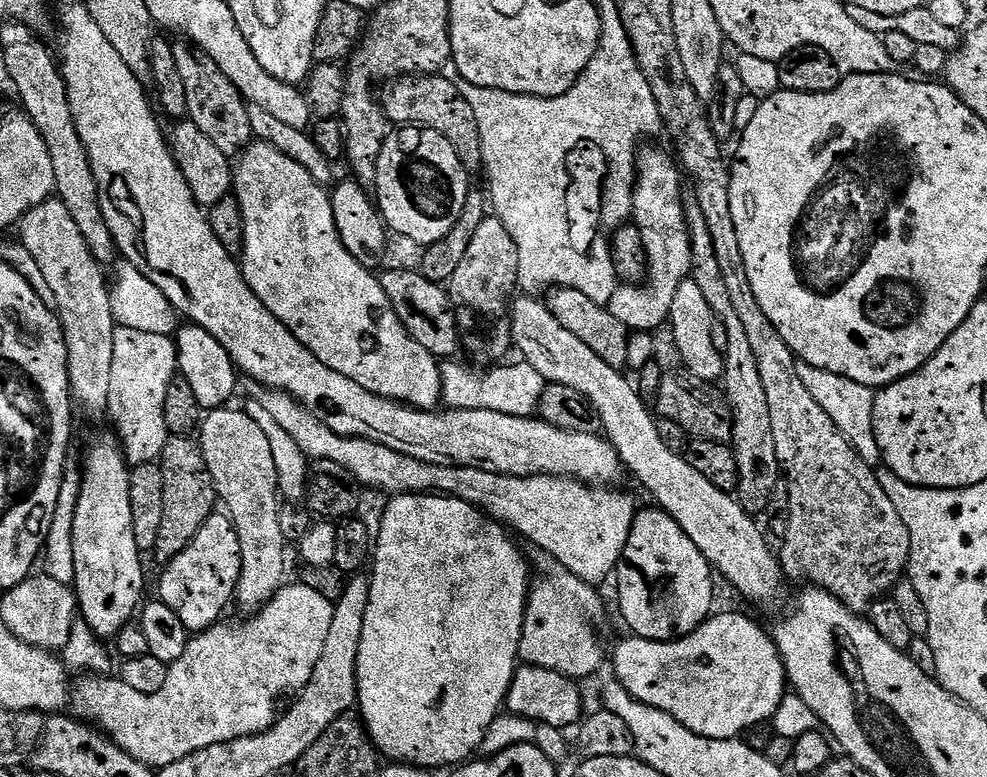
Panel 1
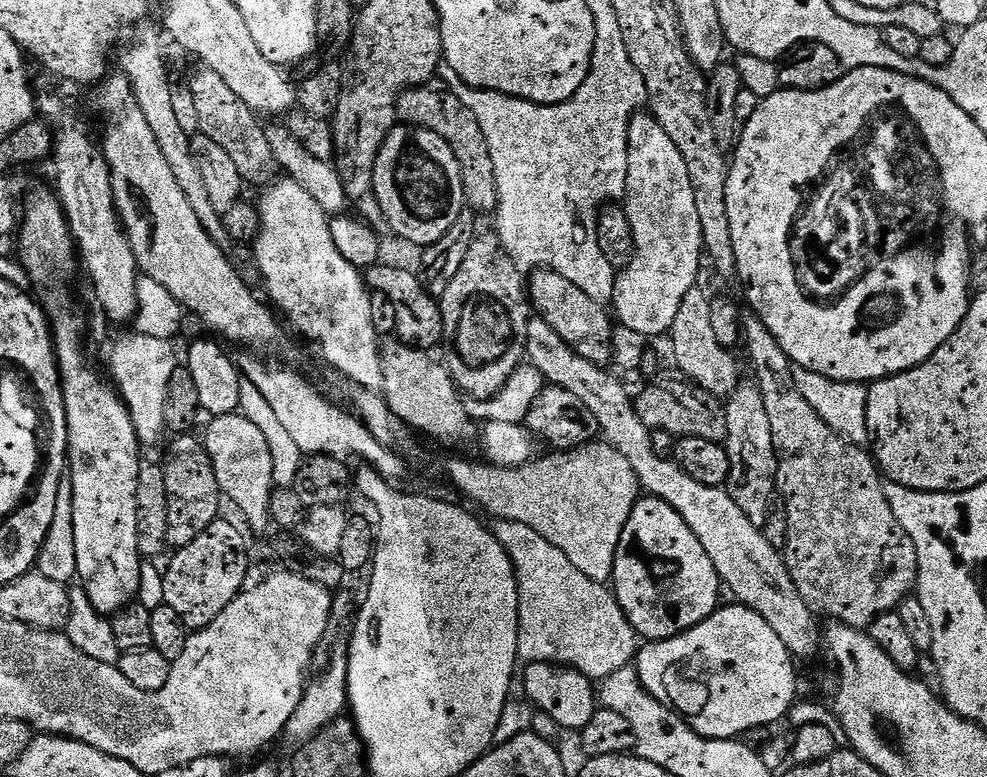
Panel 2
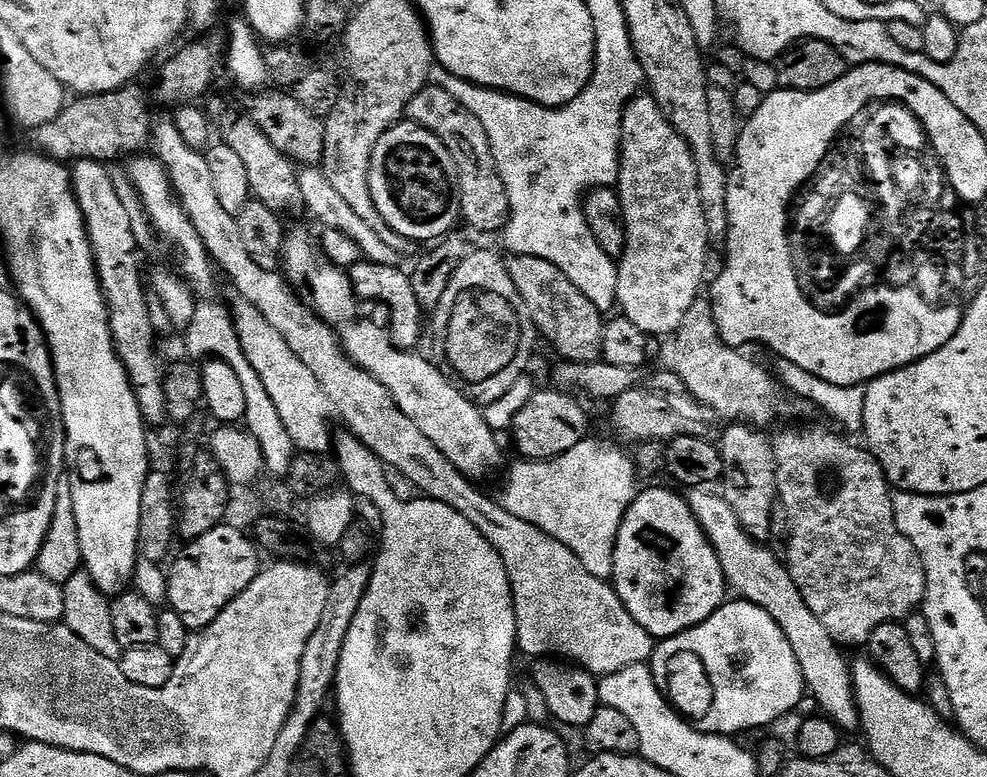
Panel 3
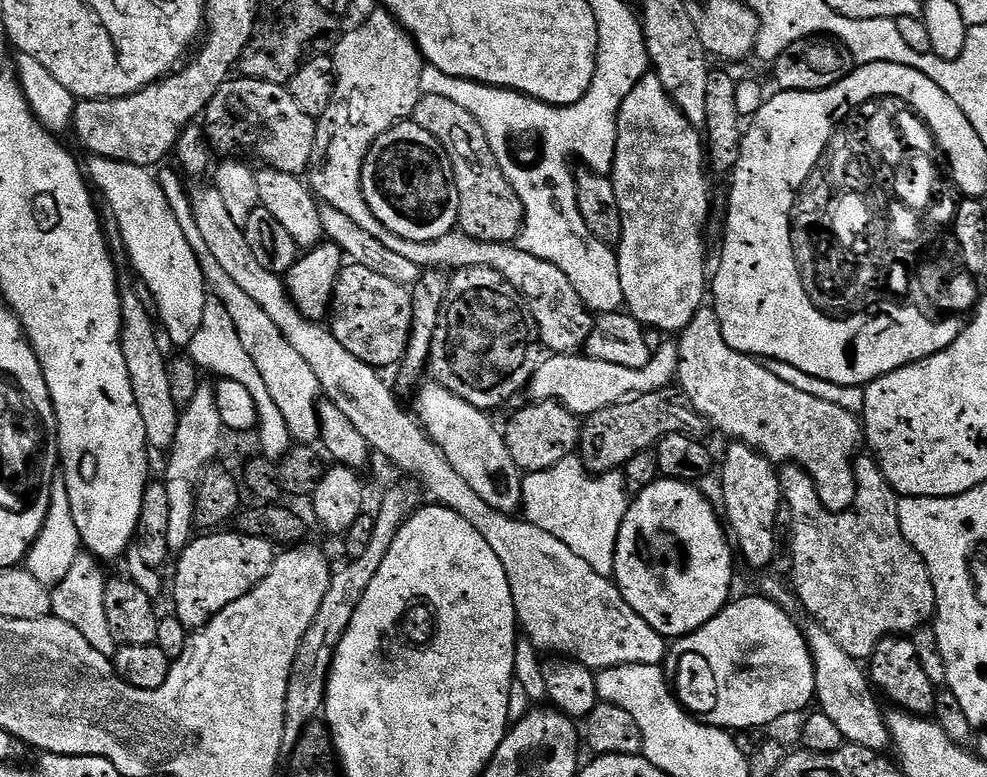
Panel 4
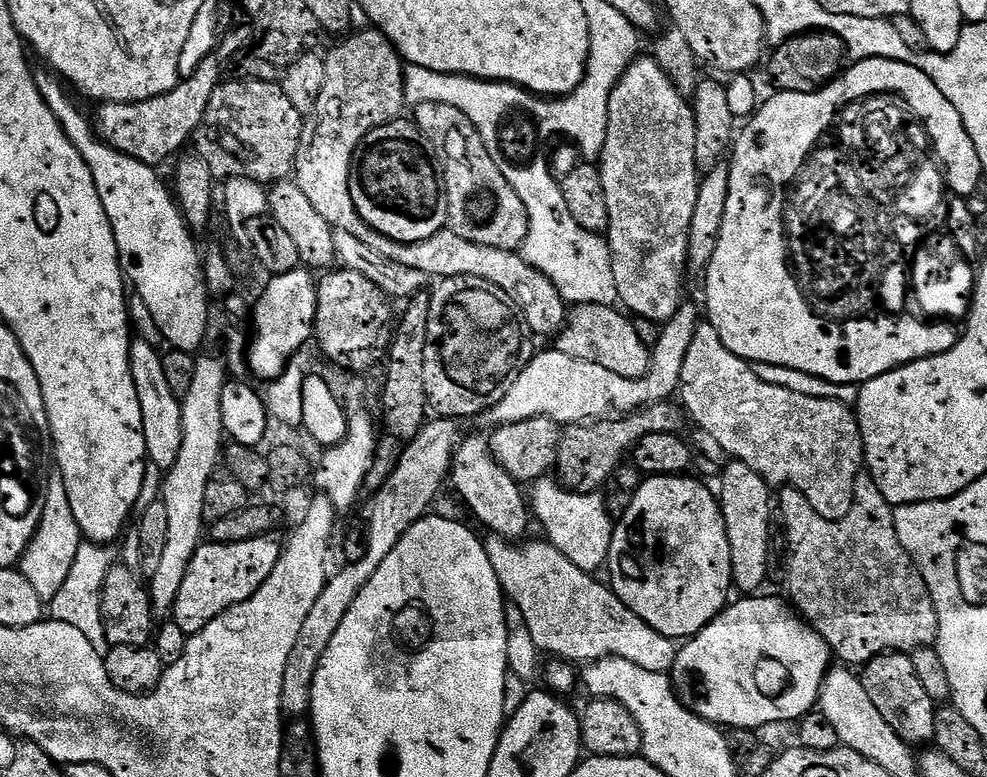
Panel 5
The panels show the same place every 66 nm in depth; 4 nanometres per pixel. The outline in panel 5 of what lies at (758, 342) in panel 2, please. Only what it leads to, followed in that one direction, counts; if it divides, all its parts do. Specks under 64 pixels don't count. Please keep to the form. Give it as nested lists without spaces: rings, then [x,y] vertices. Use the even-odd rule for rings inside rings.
[[[861,475],[856,483],[856,500],[846,518],[834,520],[819,512],[807,496],[795,486],[784,486],[778,492],[778,512],[785,516],[792,557],[788,560],[788,592],[799,615],[811,624],[829,643],[845,665],[863,666],[883,652],[915,650],[936,643],[940,618],[920,566],[906,550],[894,524],[894,508],[889,504],[871,475]]]

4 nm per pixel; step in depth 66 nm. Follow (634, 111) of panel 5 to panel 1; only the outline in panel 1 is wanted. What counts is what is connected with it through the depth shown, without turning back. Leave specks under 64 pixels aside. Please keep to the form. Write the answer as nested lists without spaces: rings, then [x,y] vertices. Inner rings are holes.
[[[646,148],[639,153],[636,161],[636,189],[632,199],[631,219],[638,226],[642,246],[646,246],[648,275],[643,284],[621,283],[614,290],[614,294],[606,306],[610,310],[610,314],[614,314],[614,318],[618,318],[618,322],[622,322],[632,332],[655,333],[656,328],[662,327],[663,324],[665,327],[669,323],[668,315],[670,306],[674,306],[674,294],[678,291],[678,286],[682,286],[682,282],[691,277],[693,262],[686,203],[684,204],[684,192],[680,189],[682,169],[677,157],[671,151],[668,153],[663,152],[660,148]]]

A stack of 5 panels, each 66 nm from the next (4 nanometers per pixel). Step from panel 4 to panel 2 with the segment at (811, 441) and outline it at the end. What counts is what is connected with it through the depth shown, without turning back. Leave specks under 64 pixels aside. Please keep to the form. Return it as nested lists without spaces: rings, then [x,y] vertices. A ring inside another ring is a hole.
[[[697,286],[682,298],[682,307],[678,310],[678,318],[674,318],[674,326],[670,333],[672,339],[672,356],[676,359],[675,367],[679,371],[688,375],[696,384],[701,392],[708,392],[712,396],[727,398],[740,385],[742,373],[736,365],[736,360],[732,357],[733,353],[729,349],[723,348],[718,342],[717,336],[714,335],[714,322],[712,321],[713,301],[708,301],[708,296],[702,290],[703,287]]]

